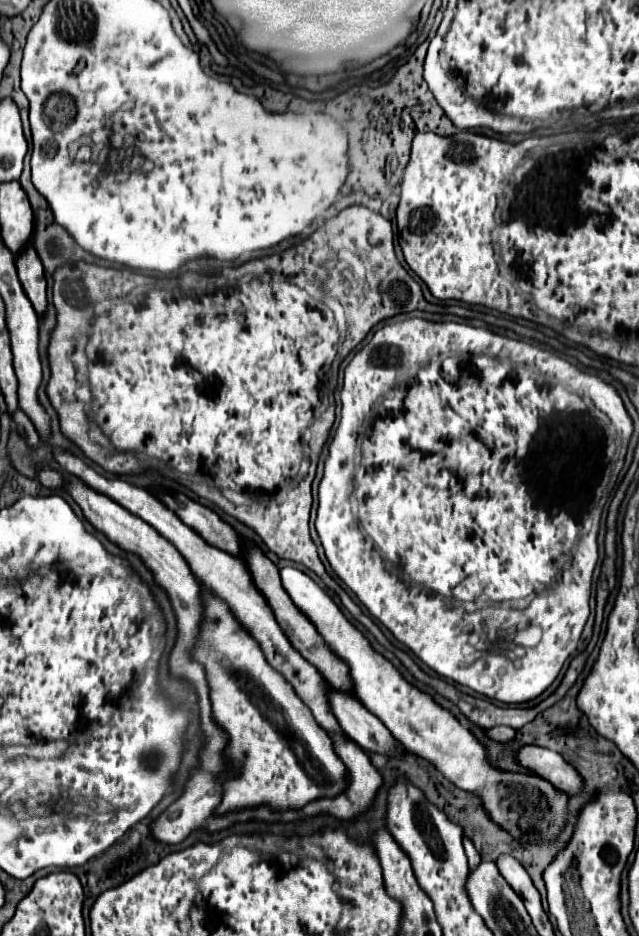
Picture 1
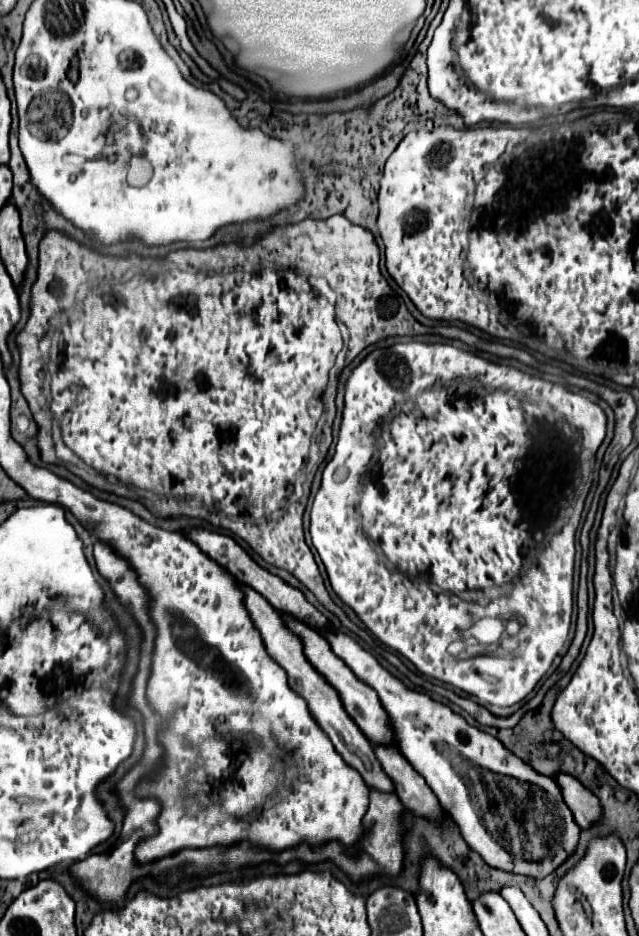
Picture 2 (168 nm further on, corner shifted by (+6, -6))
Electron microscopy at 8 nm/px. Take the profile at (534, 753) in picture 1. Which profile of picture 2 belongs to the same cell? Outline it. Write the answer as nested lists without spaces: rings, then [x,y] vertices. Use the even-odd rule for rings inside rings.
[[[559,774],[559,776],[555,776],[555,780],[563,790],[563,798],[565,798],[569,810],[573,812],[575,822],[583,830],[591,828],[595,822],[599,822],[603,818],[603,808],[601,808],[599,798],[593,792],[585,790],[585,786],[581,786],[581,782],[577,782],[573,776],[567,776],[567,774]]]

